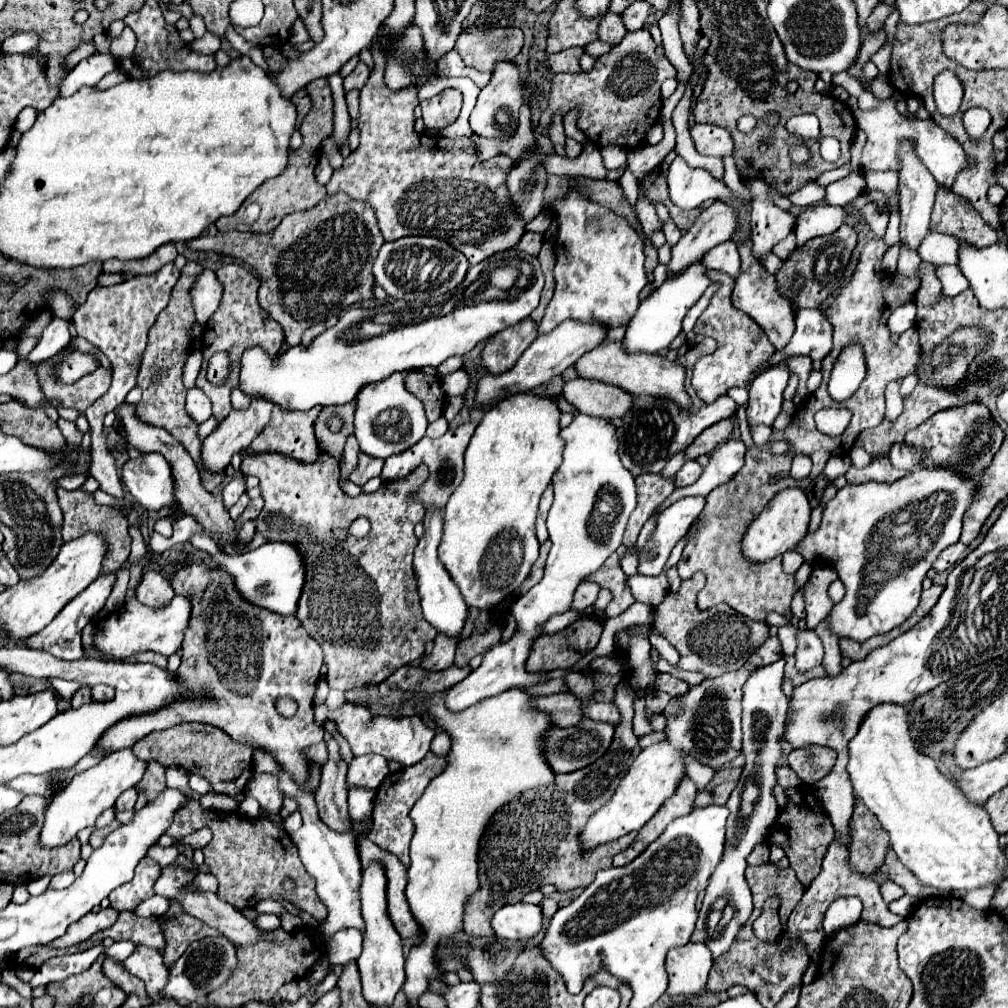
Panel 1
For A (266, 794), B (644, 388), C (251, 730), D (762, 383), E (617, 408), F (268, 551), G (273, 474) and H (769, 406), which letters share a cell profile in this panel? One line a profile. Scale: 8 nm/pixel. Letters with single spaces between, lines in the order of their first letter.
A
B
C
D H
E
F
G

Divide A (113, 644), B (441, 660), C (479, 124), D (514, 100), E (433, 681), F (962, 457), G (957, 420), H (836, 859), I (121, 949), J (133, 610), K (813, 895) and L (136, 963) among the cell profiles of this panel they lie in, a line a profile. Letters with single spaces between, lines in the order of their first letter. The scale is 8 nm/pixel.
A J
B
C D
E
F G
H K
I
L

